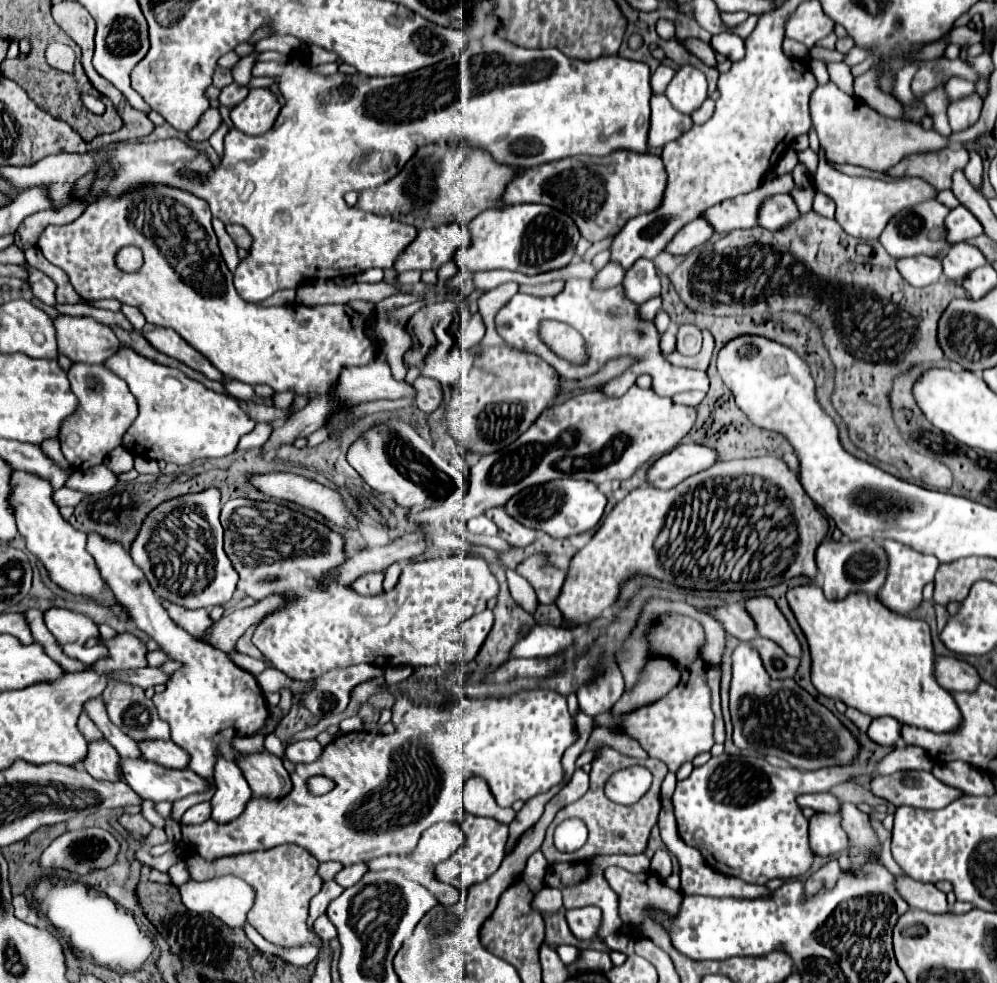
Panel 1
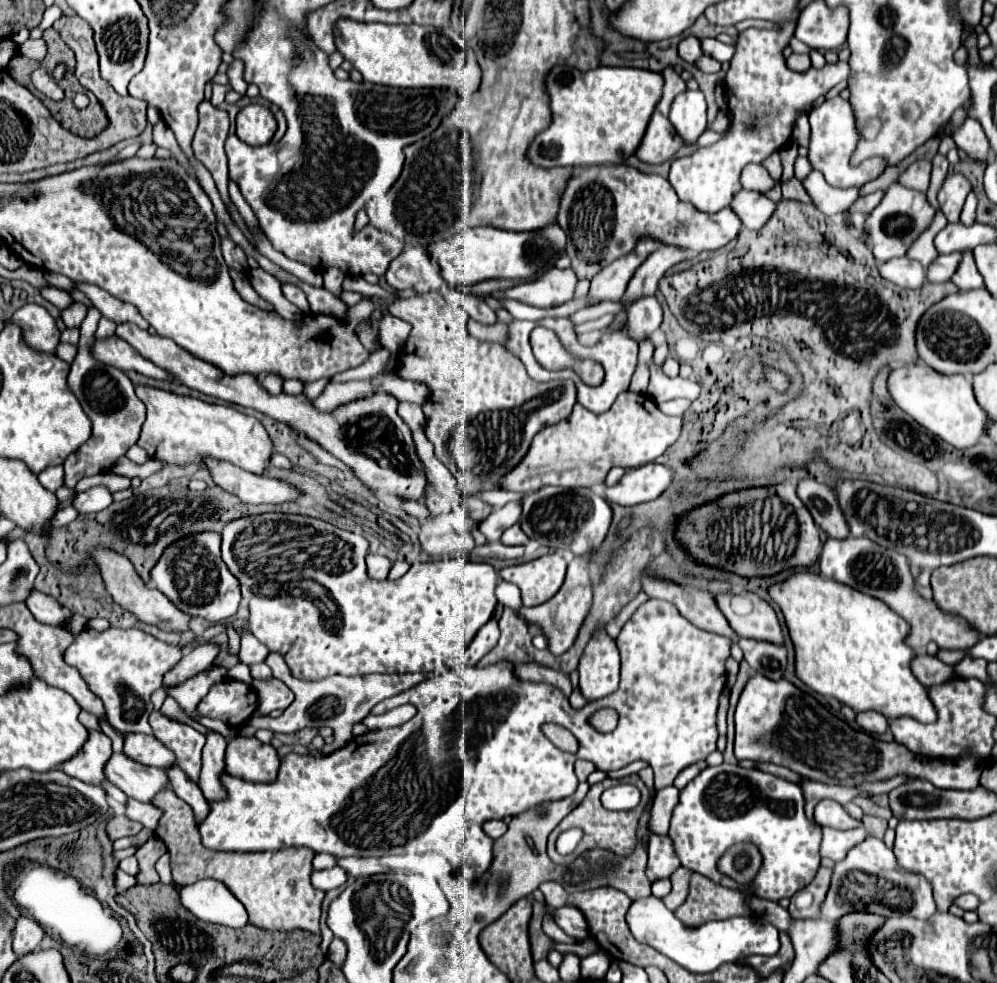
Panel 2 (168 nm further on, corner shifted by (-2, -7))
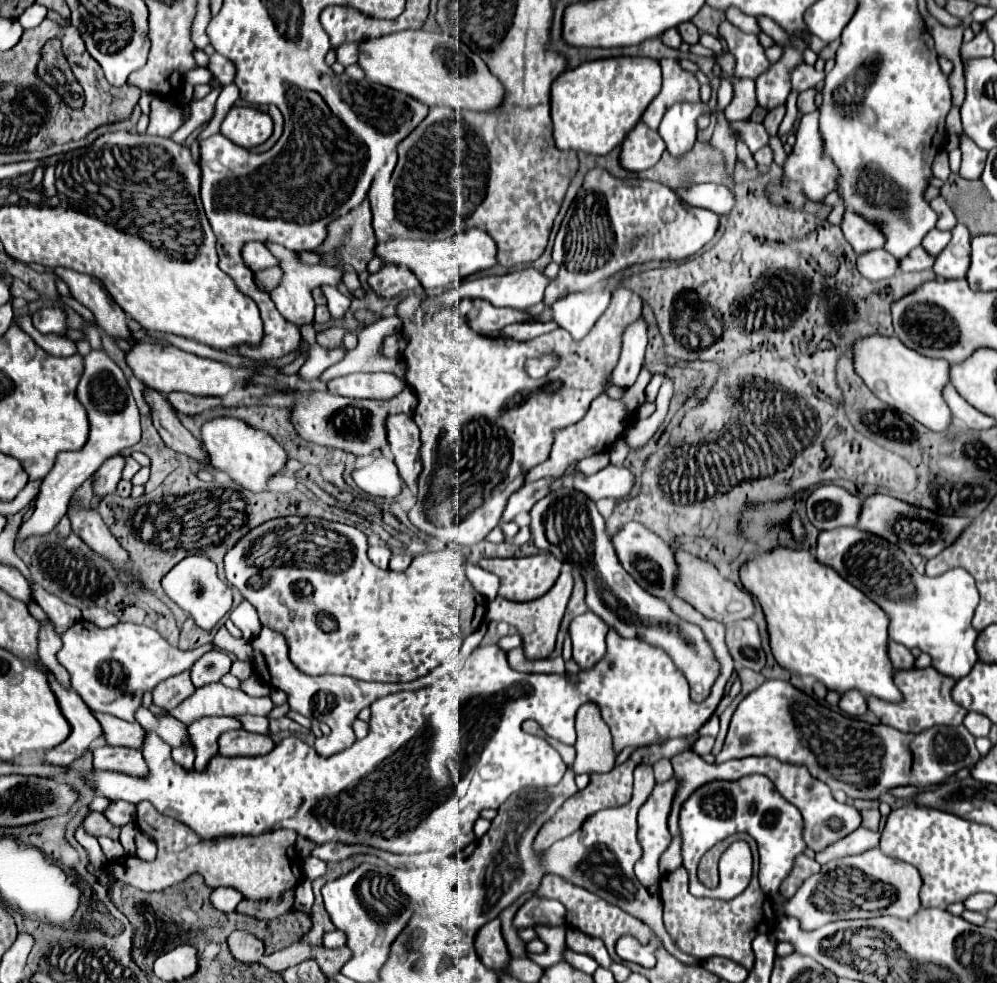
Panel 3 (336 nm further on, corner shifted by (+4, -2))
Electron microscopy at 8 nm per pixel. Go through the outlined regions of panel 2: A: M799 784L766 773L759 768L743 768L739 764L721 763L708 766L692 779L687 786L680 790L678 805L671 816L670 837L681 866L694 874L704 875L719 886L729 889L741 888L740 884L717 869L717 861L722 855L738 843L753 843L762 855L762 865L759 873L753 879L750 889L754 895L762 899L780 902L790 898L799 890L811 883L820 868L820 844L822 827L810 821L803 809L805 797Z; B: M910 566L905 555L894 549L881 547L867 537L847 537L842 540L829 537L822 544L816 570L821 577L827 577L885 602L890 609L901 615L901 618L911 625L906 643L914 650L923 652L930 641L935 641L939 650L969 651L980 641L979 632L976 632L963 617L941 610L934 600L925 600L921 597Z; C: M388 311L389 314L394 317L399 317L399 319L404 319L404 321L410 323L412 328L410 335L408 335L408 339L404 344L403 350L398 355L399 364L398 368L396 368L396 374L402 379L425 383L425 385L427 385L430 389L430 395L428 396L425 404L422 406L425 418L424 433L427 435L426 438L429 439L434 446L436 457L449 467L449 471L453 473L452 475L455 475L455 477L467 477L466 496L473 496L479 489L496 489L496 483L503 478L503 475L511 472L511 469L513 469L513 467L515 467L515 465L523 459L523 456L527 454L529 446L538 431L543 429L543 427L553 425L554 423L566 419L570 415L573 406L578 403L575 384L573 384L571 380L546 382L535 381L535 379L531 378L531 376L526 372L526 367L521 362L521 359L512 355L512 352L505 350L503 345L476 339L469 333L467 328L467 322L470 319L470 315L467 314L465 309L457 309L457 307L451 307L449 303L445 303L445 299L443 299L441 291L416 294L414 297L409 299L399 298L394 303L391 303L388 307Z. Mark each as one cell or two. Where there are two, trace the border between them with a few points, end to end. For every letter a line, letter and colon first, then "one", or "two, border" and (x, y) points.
A: one
B: one
C: one

